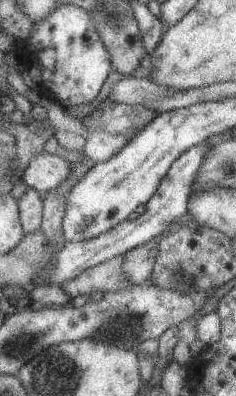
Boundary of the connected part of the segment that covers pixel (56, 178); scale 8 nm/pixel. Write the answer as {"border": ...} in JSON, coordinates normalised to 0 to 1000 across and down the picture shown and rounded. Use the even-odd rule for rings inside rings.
{"border":[[[182,381],[153,389],[89,449],[119,472],[186,490],[254,472],[297,439],[301,414],[288,407]]]}

